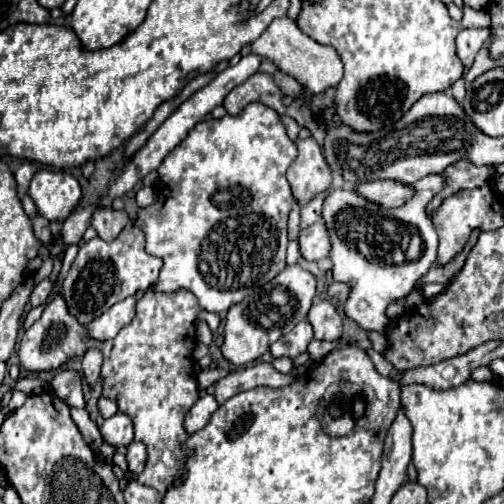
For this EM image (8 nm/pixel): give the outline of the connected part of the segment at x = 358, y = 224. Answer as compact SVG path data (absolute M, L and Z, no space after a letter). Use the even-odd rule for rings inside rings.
M429 175L413 183L413 197L397 209L381 209L363 197L357 197L353 189L331 189L323 203L323 221L331 233L331 261L333 279L351 287L351 297L343 311L349 319L357 321L367 331L379 331L387 327L385 309L391 301L407 297L413 285L429 269L437 265L437 233L429 217L425 217L425 205L441 191L443 177ZM399 245L405 253L405 263L387 263L391 247Z

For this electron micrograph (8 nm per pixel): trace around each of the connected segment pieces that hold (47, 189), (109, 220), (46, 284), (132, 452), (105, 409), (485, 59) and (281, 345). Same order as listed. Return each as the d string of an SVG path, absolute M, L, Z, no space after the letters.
M41 169L29 185L29 195L37 205L39 215L49 221L67 219L81 199L79 181L65 171Z
M101 205L93 213L93 221L91 221L99 237L105 241L115 239L127 223L129 223L129 217L125 211L115 211L111 207L101 207Z
M47 277L47 279L43 279L41 283L37 283L37 285L35 285L35 289L33 289L33 293L31 293L29 303L31 303L33 307L43 305L43 303L45 303L45 299L47 299L47 295L51 293L51 289L53 289L53 281L51 281L49 277Z
M131 443L127 447L127 463L129 463L129 471L139 475L145 469L147 463L147 447L143 443Z
M99 397L99 411L101 415L107 419L111 415L117 413L117 401L115 399L109 399L109 397Z
M485 43L485 47L477 53L475 63L473 63L473 65L471 65L471 69L463 75L463 79L465 79L465 81L473 81L473 79L475 79L475 77L479 77L481 73L485 73L485 71L489 71L489 69L493 69L493 67L497 67L497 65L499 65L499 61L493 61L493 59L489 57L487 47L489 47L489 43Z
M301 321L291 333L281 337L271 345L273 357L297 357L307 351L307 345L313 341L313 329L309 321Z

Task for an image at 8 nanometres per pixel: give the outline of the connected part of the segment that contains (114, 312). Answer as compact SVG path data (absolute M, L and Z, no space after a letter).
M127 297L125 301L113 305L109 311L105 311L101 317L91 321L87 325L87 333L91 339L97 341L107 341L113 339L123 325L129 325L135 317L135 297Z

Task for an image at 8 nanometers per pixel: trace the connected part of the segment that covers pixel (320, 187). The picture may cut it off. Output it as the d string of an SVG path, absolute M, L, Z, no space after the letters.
M313 137L297 139L295 145L299 155L287 169L287 181L293 189L295 199L305 205L313 195L329 189L331 169Z

